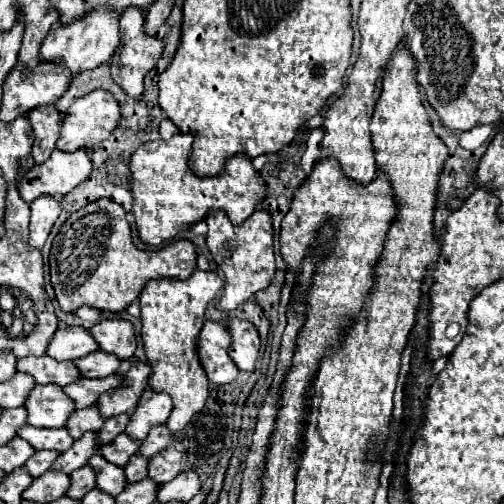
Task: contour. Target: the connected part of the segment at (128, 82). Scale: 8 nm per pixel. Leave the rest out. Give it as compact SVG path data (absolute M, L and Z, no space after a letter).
M130 7L120 15L120 47L116 49L114 57L110 59L110 73L116 85L124 89L130 97L138 99L144 91L144 77L146 73L158 63L162 55L164 43L158 37L144 35L144 11L136 11L136 7Z

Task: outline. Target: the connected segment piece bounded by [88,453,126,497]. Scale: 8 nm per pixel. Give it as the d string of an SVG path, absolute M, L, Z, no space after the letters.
M94 453L90 459L88 459L88 465L96 471L96 487L112 497L116 497L122 487L126 485L124 483L124 469L108 463L102 455Z

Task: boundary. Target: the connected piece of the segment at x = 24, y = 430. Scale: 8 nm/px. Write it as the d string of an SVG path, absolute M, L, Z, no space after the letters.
M24 425L16 431L16 435L28 441L34 449L54 449L58 453L66 451L74 441L64 427L62 429L38 429L38 427Z

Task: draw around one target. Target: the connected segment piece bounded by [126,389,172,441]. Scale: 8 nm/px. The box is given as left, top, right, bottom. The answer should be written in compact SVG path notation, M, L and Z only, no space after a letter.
M144 389L134 413L130 415L130 423L126 427L126 435L132 439L142 441L144 435L148 435L150 427L166 423L172 409L172 401L164 393L154 393Z

